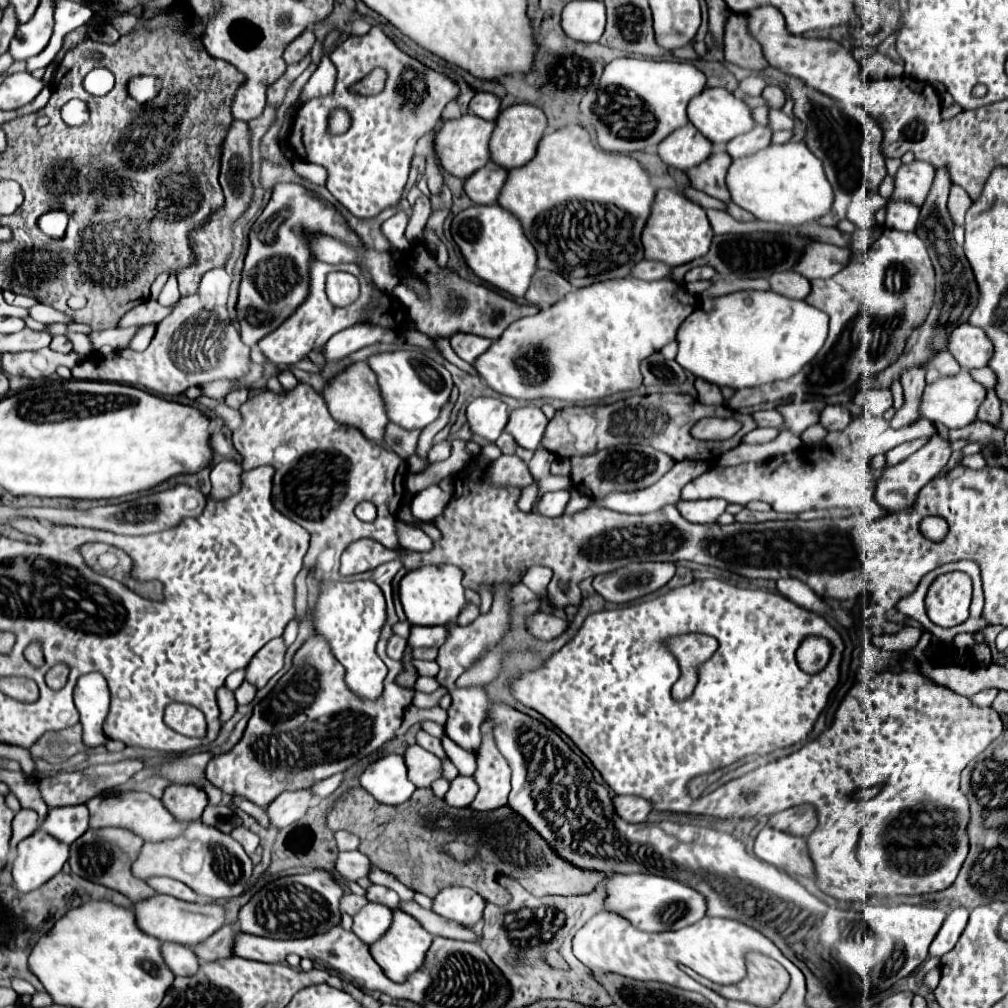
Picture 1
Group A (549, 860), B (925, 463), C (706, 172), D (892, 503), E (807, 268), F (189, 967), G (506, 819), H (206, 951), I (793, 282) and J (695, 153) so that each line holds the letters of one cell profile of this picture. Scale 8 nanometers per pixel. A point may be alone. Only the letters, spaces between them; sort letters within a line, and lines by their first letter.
A G
B D
C
E
F
H
I
J

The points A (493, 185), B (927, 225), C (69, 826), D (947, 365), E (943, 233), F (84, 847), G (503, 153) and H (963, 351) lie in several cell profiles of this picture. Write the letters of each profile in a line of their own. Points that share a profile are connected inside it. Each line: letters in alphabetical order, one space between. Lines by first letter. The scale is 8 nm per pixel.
A
B E
C
D
F
G
H

